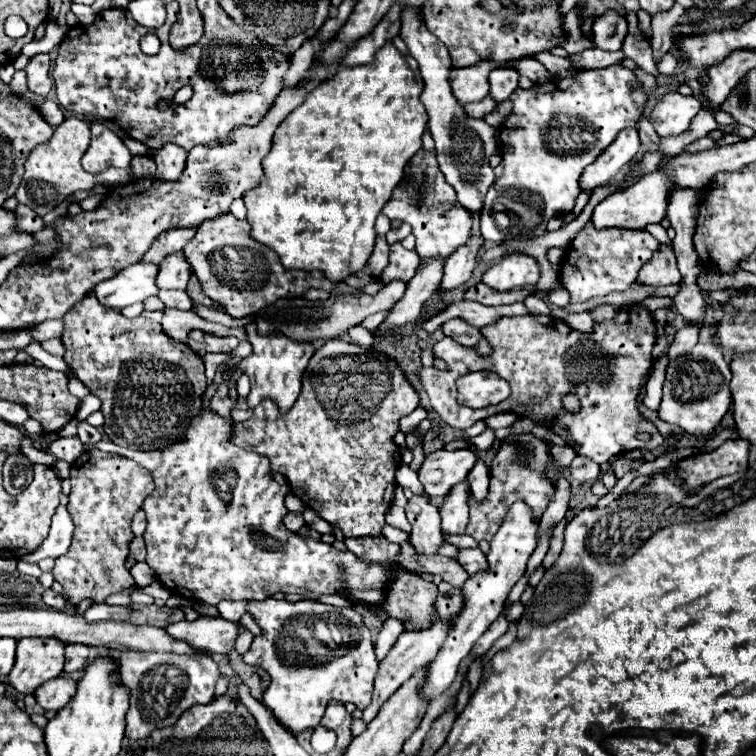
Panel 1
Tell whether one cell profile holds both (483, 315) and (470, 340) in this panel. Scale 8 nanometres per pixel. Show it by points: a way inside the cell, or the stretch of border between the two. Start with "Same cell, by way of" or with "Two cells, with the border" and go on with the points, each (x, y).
Two cells, with the border (441, 327), (447, 320), (462, 318), (467, 324), (481, 330)

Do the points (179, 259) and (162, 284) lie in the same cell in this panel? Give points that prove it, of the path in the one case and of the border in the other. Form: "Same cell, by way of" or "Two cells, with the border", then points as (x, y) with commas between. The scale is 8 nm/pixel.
Same cell, by way of (171, 272)

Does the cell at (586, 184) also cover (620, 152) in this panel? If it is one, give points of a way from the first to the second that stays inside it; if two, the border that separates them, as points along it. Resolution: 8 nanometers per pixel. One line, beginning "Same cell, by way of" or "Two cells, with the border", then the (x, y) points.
Same cell, by way of (619, 157)

